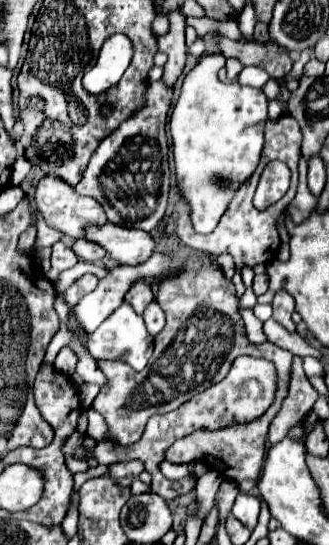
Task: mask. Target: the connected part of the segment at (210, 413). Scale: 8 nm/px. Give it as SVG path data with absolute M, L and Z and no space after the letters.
M237 357L235 363L231 365L231 371L227 373L227 377L205 389L203 393L193 395L193 399L185 401L185 405L181 405L179 409L165 413L165 415L153 415L147 423L147 431L143 433L143 437L133 443L133 445L121 445L117 441L104 441L91 449L93 459L99 464L113 465L119 461L129 461L129 459L141 459L145 463L145 469L153 475L153 483L151 483L151 491L161 495L163 499L171 501L177 495L191 491L195 487L195 479L193 477L185 477L181 481L169 481L161 475L161 471L157 469L157 465L163 461L163 453L165 449L175 443L177 439L193 433L195 429L219 429L225 425L233 425L239 421L253 421L255 417L259 417L261 413L265 413L265 409L271 405L273 395L275 395L275 381L277 381L277 373L271 361L265 359L257 359L257 357Z

